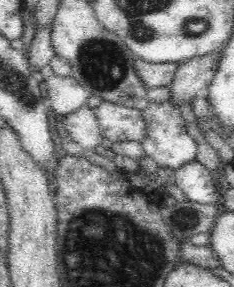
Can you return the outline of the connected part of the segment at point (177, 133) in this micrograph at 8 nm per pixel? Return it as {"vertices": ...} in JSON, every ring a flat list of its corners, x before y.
{"vertices":[[171,101,164,104,153,104,144,110,144,118,147,121,147,136,141,140,145,154,153,162,157,162,160,168,175,170,186,162,195,160,197,145,185,129,185,120,181,115,180,108,171,105]]}

